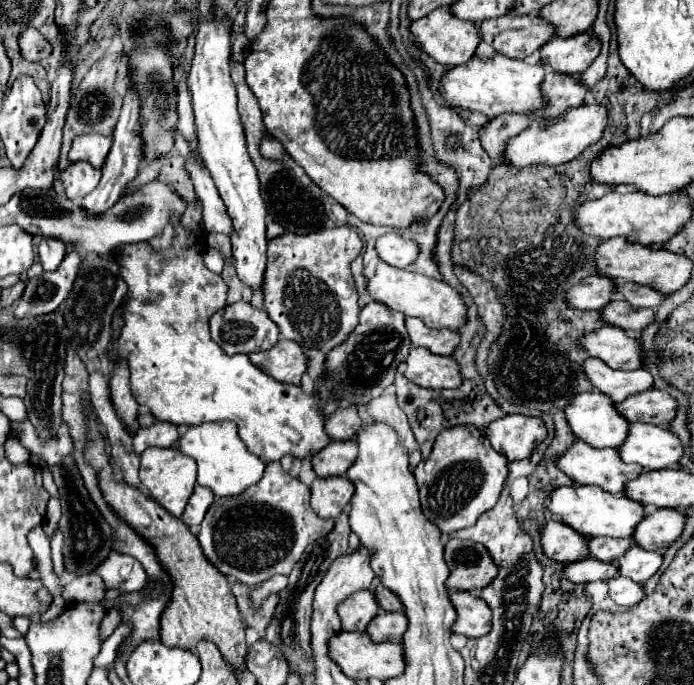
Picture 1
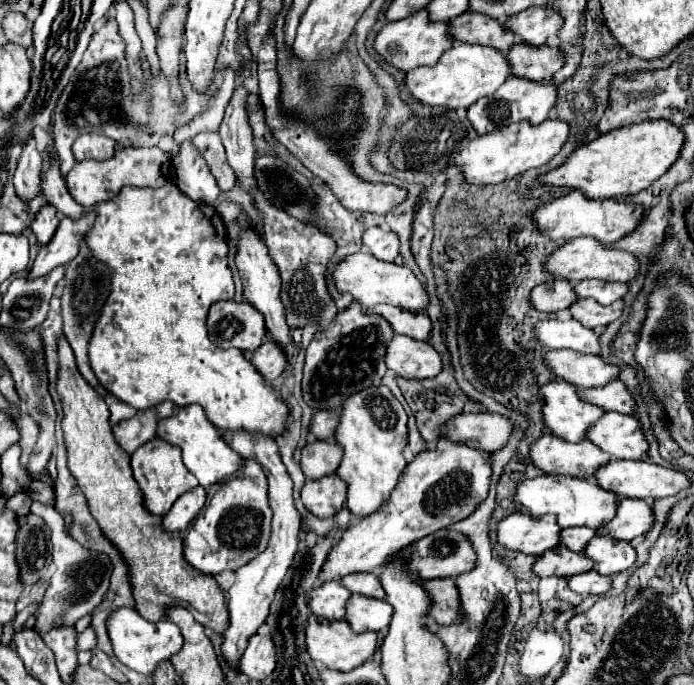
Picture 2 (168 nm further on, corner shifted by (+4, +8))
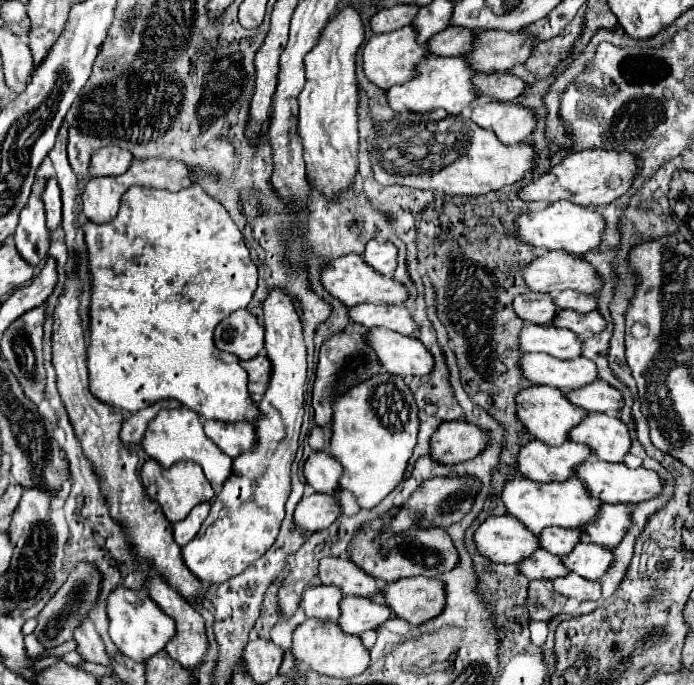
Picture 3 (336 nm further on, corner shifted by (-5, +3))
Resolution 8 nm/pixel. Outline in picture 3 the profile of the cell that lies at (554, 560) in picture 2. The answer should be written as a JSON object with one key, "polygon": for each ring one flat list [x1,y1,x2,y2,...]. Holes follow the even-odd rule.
{"polygon":[[537,550,533,552,533,556,519,562,519,572,523,572,529,580,555,580,557,576,569,574,561,558,545,550]]}

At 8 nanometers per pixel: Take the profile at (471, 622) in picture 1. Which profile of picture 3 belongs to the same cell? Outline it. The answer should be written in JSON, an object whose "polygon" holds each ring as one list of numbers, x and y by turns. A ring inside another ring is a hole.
{"polygon":[[401,578,385,584,379,594,387,606,409,624,427,622,441,614,445,606,445,588,437,578]]}

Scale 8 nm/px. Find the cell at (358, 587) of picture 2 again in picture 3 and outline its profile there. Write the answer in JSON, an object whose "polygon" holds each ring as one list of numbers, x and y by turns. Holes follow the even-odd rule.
{"polygon":[[323,558,319,564,319,578,323,584,337,586,343,594,371,598,379,592,377,580,347,558]]}

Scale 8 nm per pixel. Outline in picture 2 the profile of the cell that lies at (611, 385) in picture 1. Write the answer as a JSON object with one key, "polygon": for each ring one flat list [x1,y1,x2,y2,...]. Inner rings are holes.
{"polygon":[[548,351,544,361,556,377,582,389,604,387,618,379,620,373,616,365,606,363,600,355,584,355,578,351]]}

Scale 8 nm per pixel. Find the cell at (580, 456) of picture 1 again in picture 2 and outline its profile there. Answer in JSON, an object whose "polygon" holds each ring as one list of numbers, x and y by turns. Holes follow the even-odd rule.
{"polygon":[[544,433,532,445,530,457,548,475,570,475,576,479,592,479,600,467,610,463,610,455,594,443,568,443,552,433]]}

